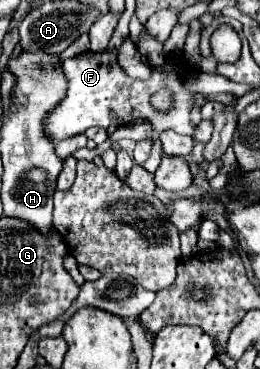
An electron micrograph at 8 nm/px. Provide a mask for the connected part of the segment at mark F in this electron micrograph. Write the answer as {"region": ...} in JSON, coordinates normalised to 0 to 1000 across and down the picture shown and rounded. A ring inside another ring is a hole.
{"region":[[[319,144],[273,160],[242,165],[242,192],[258,209],[258,257],[181,306],[165,328],[165,360],[188,382],[227,388],[258,371],[327,360],[342,344],[419,344],[419,295],[450,306],[450,333],[488,339],[527,322],[565,322],[588,333],[596,366],[585,369],[585,409],[558,439],[558,458],[596,469],[619,439],[627,409],[612,379],[612,360],[642,350],[665,350],[681,360],[742,366],[735,328],[727,328],[727,301],[742,295],[742,257],[704,236],[704,214],[719,198],[696,203],[658,203],[642,214],[619,209],[619,182],[596,182],[581,192],[573,220],[527,220],[481,203],[481,192],[458,182],[450,154],[435,144]],[[642,241],[665,252],[665,290],[642,301],[604,301],[581,285],[581,257]]]}

